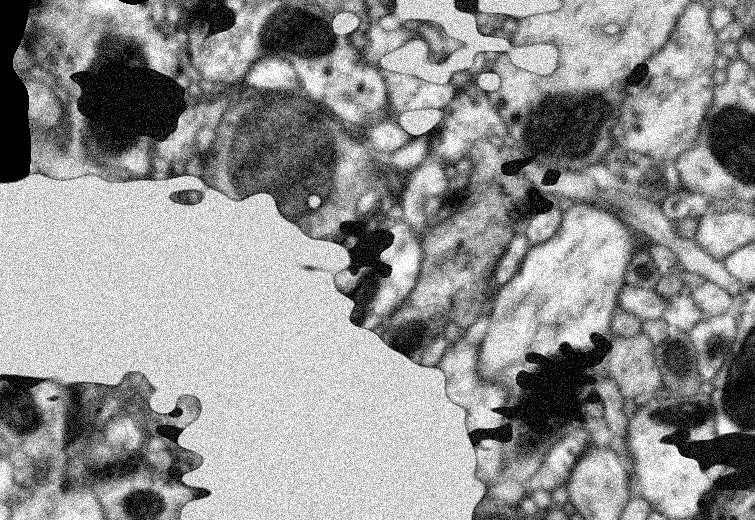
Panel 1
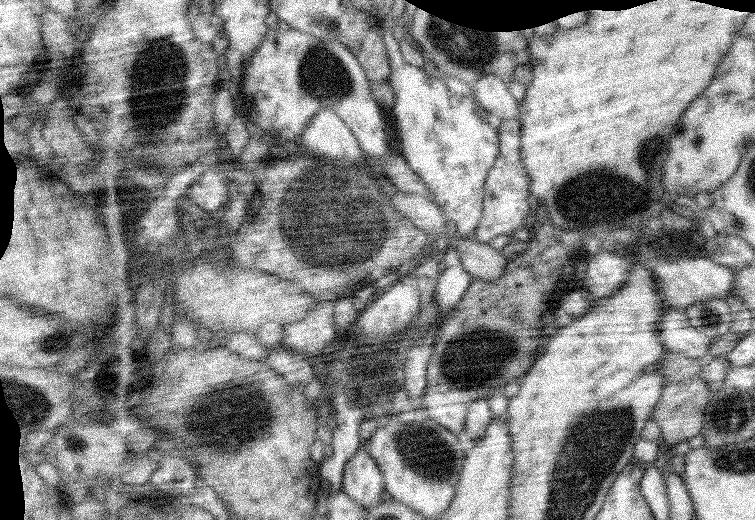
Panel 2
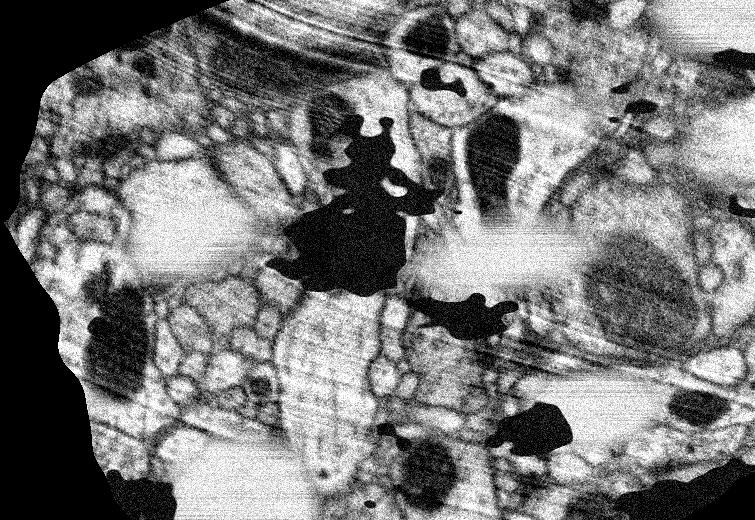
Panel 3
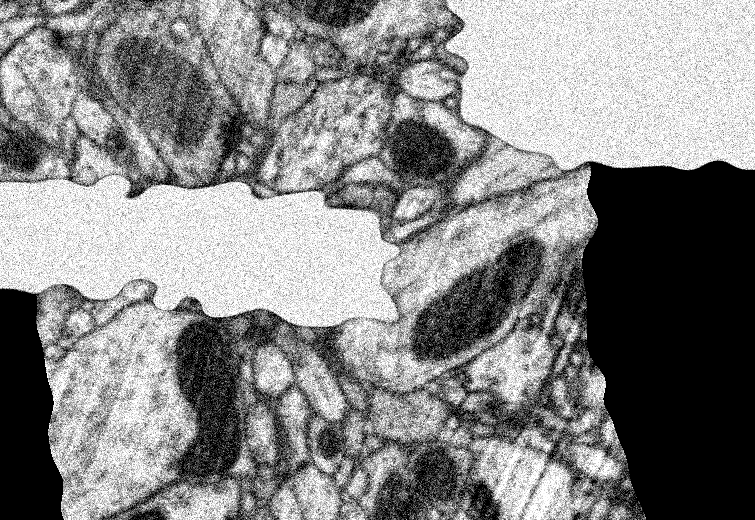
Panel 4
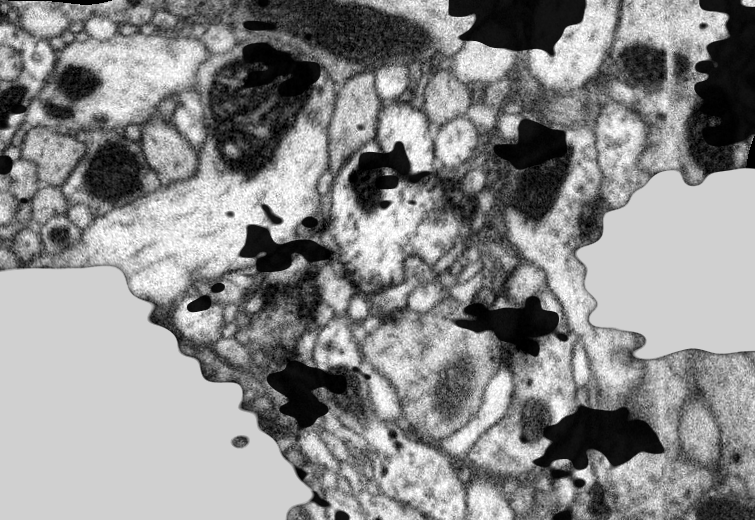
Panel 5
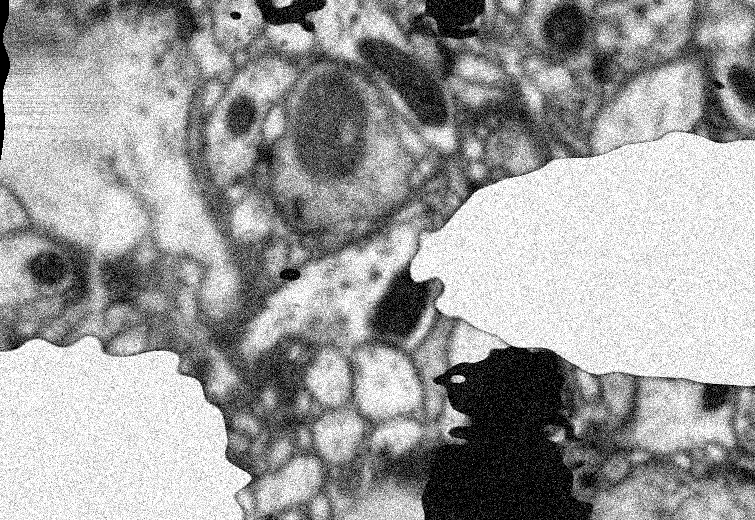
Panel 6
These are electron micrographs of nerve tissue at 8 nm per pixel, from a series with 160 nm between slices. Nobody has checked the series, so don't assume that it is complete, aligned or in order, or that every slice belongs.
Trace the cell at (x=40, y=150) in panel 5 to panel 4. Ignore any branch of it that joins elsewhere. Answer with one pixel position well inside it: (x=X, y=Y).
(x=420, y=418)

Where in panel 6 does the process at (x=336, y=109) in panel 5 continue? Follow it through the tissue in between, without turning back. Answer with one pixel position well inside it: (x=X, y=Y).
(x=433, y=357)

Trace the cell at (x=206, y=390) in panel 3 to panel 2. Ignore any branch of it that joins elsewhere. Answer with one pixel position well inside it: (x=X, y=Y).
(x=680, y=336)

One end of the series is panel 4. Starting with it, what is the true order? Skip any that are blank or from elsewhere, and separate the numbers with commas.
4, 2, 1, 3, 6, 5

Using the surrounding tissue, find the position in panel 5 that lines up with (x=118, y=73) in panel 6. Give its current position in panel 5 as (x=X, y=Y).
(x=657, y=475)

